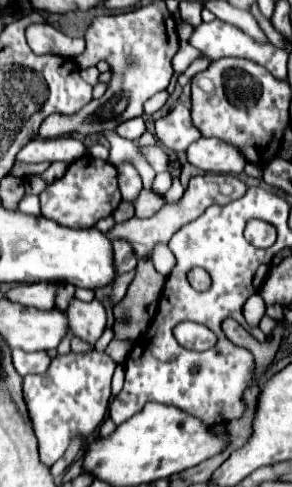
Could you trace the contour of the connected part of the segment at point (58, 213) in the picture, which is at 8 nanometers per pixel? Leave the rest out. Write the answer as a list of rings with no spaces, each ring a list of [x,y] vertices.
[[[82,156],[68,166],[62,178],[46,186],[46,190],[40,194],[40,202],[42,216],[68,228],[92,228],[100,218],[110,216],[120,204],[116,168],[110,162]]]

